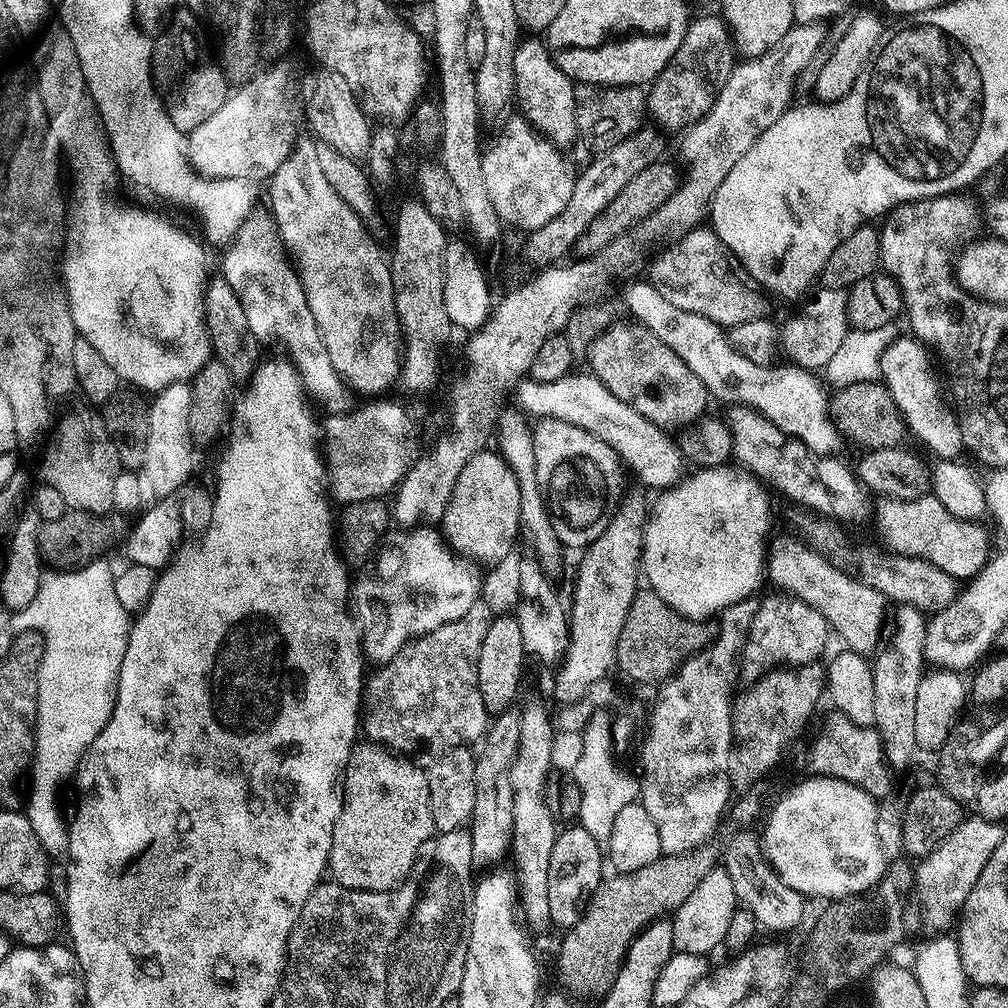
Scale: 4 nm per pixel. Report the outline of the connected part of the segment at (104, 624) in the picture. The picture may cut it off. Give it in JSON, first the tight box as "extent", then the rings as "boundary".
{"extent":[12,558,130,858],"boundary":[[[97,558],[79,568],[52,570],[41,579],[34,602],[12,616],[16,630],[40,632],[44,635],[44,657],[38,670],[38,710],[36,711],[36,757],[32,760],[30,781],[32,793],[28,796],[26,815],[32,827],[32,836],[38,838],[42,850],[49,858],[63,857],[68,851],[68,825],[66,816],[60,813],[60,787],[69,783],[78,762],[86,750],[98,738],[102,726],[110,718],[116,701],[116,683],[122,670],[122,654],[126,654],[126,642],[130,627],[130,614],[114,594],[114,568]]]}

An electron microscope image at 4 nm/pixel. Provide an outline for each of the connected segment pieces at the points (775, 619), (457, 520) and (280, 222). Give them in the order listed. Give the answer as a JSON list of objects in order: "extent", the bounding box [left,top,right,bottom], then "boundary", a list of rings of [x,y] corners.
[{"extent":[741,592,830,682],"boundary":[[[773,592],[774,594],[760,600],[757,603],[754,618],[751,619],[750,630],[748,631],[747,642],[741,652],[741,677],[745,681],[751,682],[757,680],[765,672],[774,668],[783,667],[800,667],[804,664],[817,663],[830,637],[830,629],[824,616],[814,610],[813,607],[806,606],[800,600],[796,600],[786,594]]]},{"extent":[442,450,522,566],"boundary":[[[483,450],[462,466],[462,474],[458,474],[458,482],[454,482],[450,502],[444,511],[442,535],[454,552],[467,556],[477,565],[491,566],[517,547],[520,532],[522,536],[521,510],[522,494],[514,470],[499,451]]]},{"extent":[266,139,402,398],"boundary":[[[307,139],[291,145],[278,170],[266,181],[272,220],[289,250],[296,255],[301,287],[334,370],[353,393],[369,392],[372,395],[369,397],[376,398],[387,393],[384,391],[402,372],[402,348],[396,345],[396,335],[399,337],[402,329],[396,318],[392,266],[386,252],[384,254],[375,238],[364,229],[361,216],[334,194],[334,186],[330,186],[318,166],[317,141]]]}]

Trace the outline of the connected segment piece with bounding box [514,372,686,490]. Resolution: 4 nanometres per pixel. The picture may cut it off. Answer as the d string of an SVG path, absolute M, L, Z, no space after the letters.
M574 372L557 382L538 382L531 378L521 380L514 388L517 404L533 419L558 418L569 422L586 433L593 434L604 442L648 488L668 490L679 484L685 475L686 461L680 452L679 445L665 429L654 426L649 419L643 418L626 402L614 397L606 386L591 373Z

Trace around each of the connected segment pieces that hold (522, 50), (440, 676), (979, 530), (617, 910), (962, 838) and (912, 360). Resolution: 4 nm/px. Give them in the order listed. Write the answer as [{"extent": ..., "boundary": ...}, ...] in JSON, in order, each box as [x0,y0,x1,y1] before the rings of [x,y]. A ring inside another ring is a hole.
[{"extent":[514,38,576,148],"boundary":[[[540,38],[521,39],[514,50],[514,100],[520,103],[519,115],[557,148],[576,144],[576,84],[554,62],[547,43]],[[532,39],[532,40],[528,40]]]},{"extent":[362,599,492,758],"boundary":[[[478,599],[462,618],[415,636],[394,658],[379,665],[377,672],[367,677],[362,693],[363,735],[365,732],[373,745],[404,758],[415,757],[415,752],[443,754],[452,748],[475,745],[475,740],[477,743],[485,735],[490,723],[490,713],[482,702],[482,690],[478,690],[478,654],[482,654],[482,638],[486,638],[492,619],[490,606]]]},{"extent":[874,494,990,582],"boundary":[[[933,494],[919,496],[917,500],[885,500],[875,505],[874,514],[887,544],[901,555],[928,560],[938,570],[946,570],[958,582],[967,582],[977,576],[990,559],[988,532],[976,520],[960,520],[950,514]]]},{"extent":[560,842,720,998],"boundary":[[[709,842],[686,854],[661,854],[642,870],[609,875],[585,904],[579,922],[563,933],[560,976],[569,984],[567,987],[577,988],[572,990],[584,998],[603,997],[610,990],[632,939],[645,925],[675,913],[686,898],[698,889],[706,874],[710,874],[720,863],[719,846],[716,842]]]},{"extent":[914,814,1006,930],"boundary":[[[979,814],[969,815],[961,820],[960,825],[944,839],[940,845],[933,850],[929,856],[923,857],[914,868],[914,892],[918,897],[920,895],[920,904],[924,907],[924,920],[932,930],[944,930],[948,923],[963,909],[968,900],[970,890],[974,890],[974,882],[978,882],[978,874],[986,867],[986,862],[990,862],[990,854],[998,850],[998,842],[1006,834],[1006,828],[1003,823],[996,820],[985,820]]]},{"extent":[879,334,965,461],"boundary":[[[911,334],[897,335],[886,346],[880,360],[879,379],[892,399],[904,421],[907,431],[912,432],[941,461],[955,461],[959,452],[965,451],[960,433],[959,419],[951,407],[944,405],[940,397],[940,384],[936,381],[936,372],[932,369],[933,357],[929,349]]]}]

